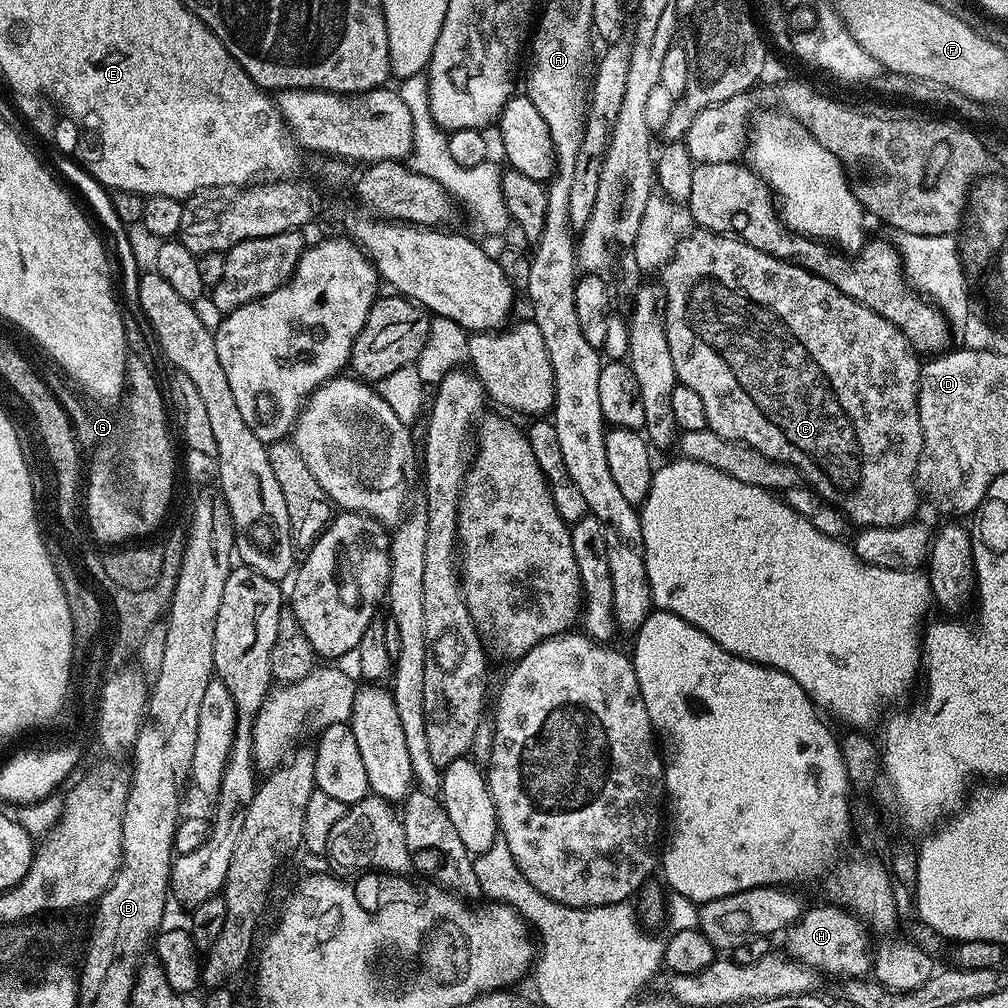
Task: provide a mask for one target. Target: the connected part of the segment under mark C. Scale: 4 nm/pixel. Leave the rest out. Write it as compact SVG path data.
M692 230L689 236L675 241L672 256L659 269L662 289L662 321L666 346L670 352L670 362L674 364L677 381L683 387L694 390L702 402L704 423L717 432L723 440L733 441L745 448L762 454L781 464L791 464L801 477L804 476L810 488L823 501L827 501L861 529L898 528L909 523L916 512L918 489L916 467L924 449L922 426L918 418L918 390L922 360L915 348L904 337L904 331L882 318L865 304L838 291L832 283L808 272L799 264L779 260L766 254L746 241L731 234Z

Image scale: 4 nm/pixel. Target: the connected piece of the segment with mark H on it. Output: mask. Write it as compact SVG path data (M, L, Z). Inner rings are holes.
M812 908L783 933L783 951L792 959L824 972L842 972L848 978L862 978L874 968L874 948L868 945L869 929L859 916L836 908Z

